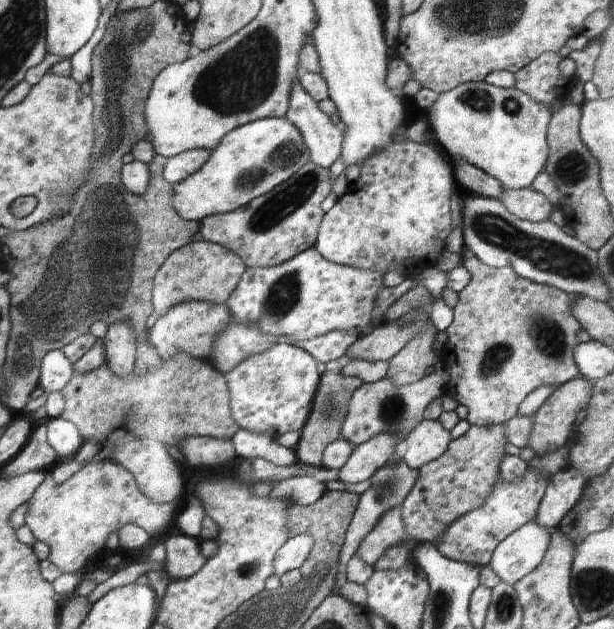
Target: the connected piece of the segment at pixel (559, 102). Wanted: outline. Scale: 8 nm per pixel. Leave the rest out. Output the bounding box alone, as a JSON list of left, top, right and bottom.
[515,52,575,113]

